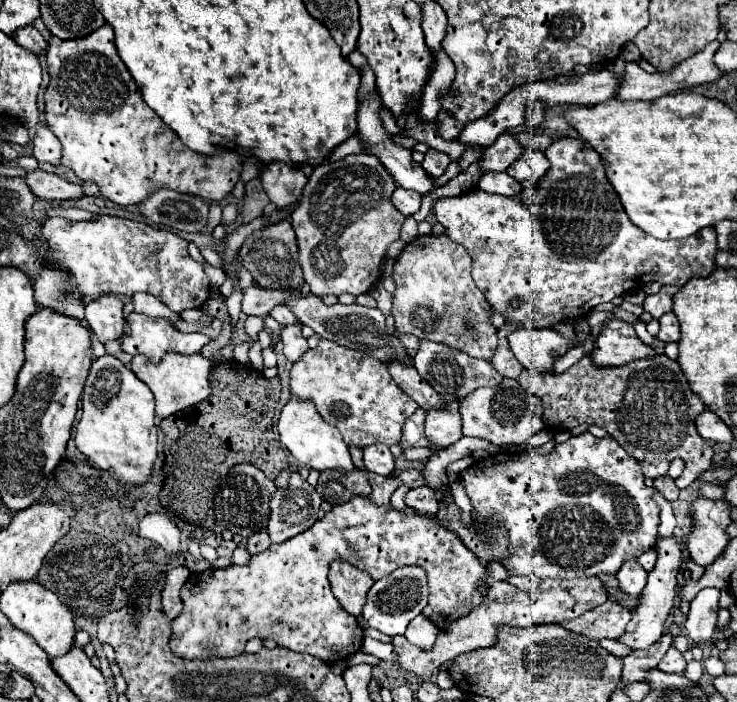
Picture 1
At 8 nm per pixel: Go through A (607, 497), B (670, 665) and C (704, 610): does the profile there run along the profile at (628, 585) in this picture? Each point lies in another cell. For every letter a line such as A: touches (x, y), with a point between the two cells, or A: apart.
A: touches (624, 562)
B: apart
C: apart

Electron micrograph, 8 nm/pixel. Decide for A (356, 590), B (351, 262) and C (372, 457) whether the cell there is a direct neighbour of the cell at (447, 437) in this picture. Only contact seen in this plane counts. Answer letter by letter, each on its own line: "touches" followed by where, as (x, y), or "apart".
A: apart
B: apart
C: apart

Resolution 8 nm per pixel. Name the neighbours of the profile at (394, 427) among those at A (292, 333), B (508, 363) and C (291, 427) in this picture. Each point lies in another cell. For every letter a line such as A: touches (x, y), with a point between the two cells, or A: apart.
A: touches (300, 358)
B: apart
C: touches (322, 416)

